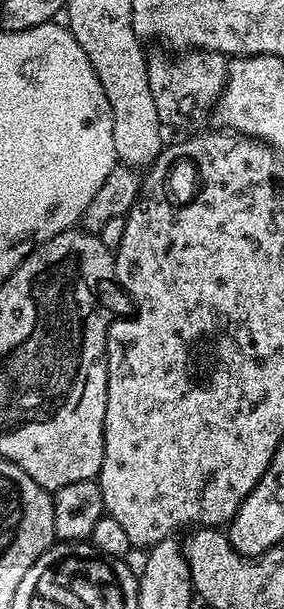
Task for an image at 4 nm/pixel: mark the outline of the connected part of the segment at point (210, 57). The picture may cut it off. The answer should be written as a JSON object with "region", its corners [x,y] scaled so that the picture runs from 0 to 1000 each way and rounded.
{"region":[[[665,82],[623,89],[634,89],[623,95],[602,95],[592,89],[525,87],[518,90],[528,158],[542,158],[542,177],[556,177],[556,190],[581,209],[648,207],[662,194],[683,192],[701,181],[718,181],[729,174],[732,179],[757,176],[803,130],[806,97],[761,82]]]}

